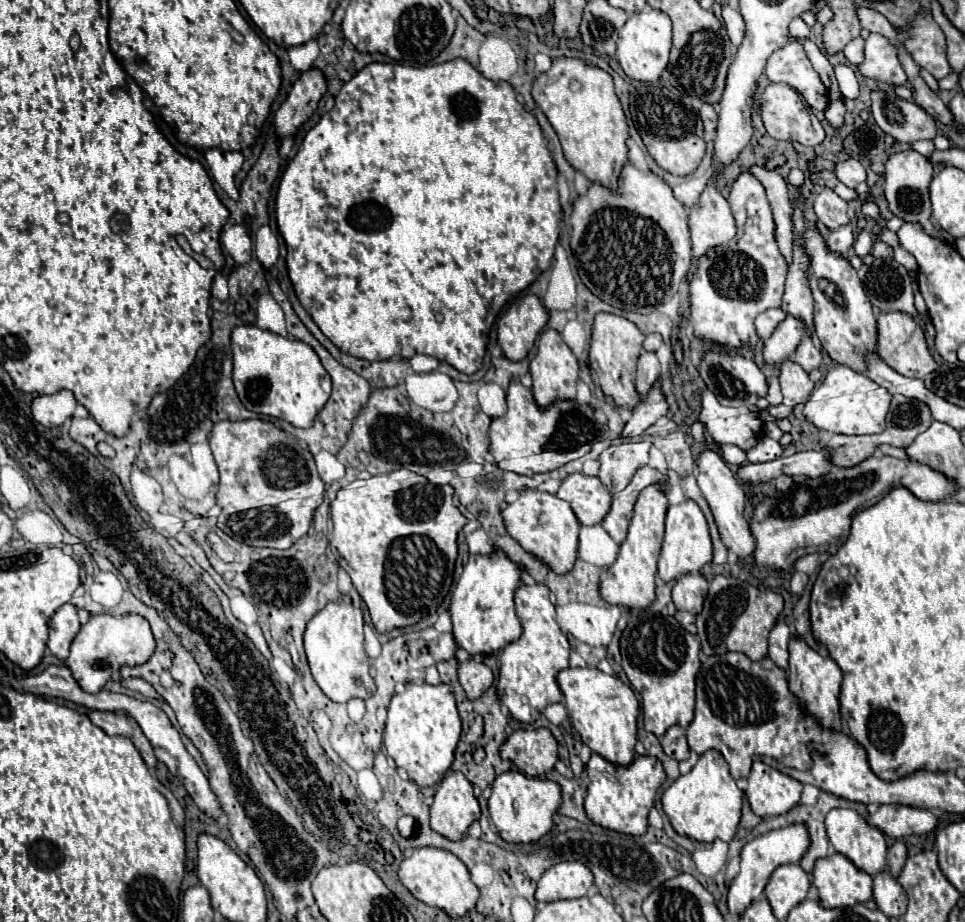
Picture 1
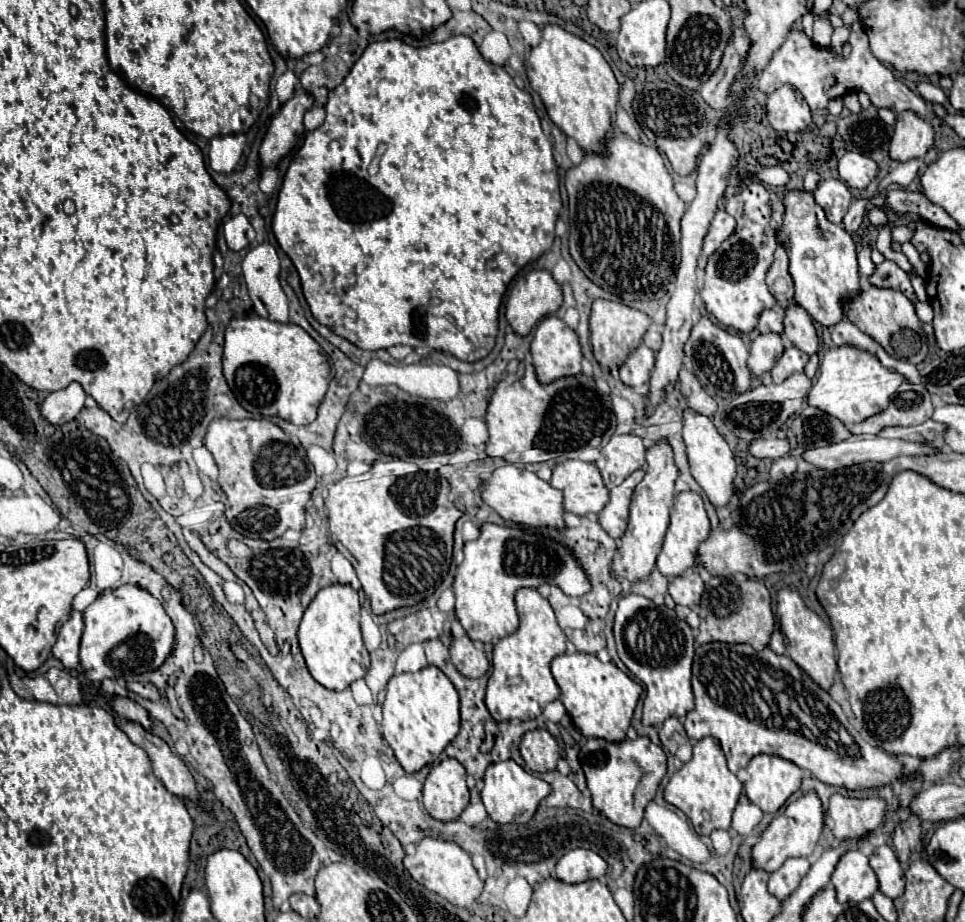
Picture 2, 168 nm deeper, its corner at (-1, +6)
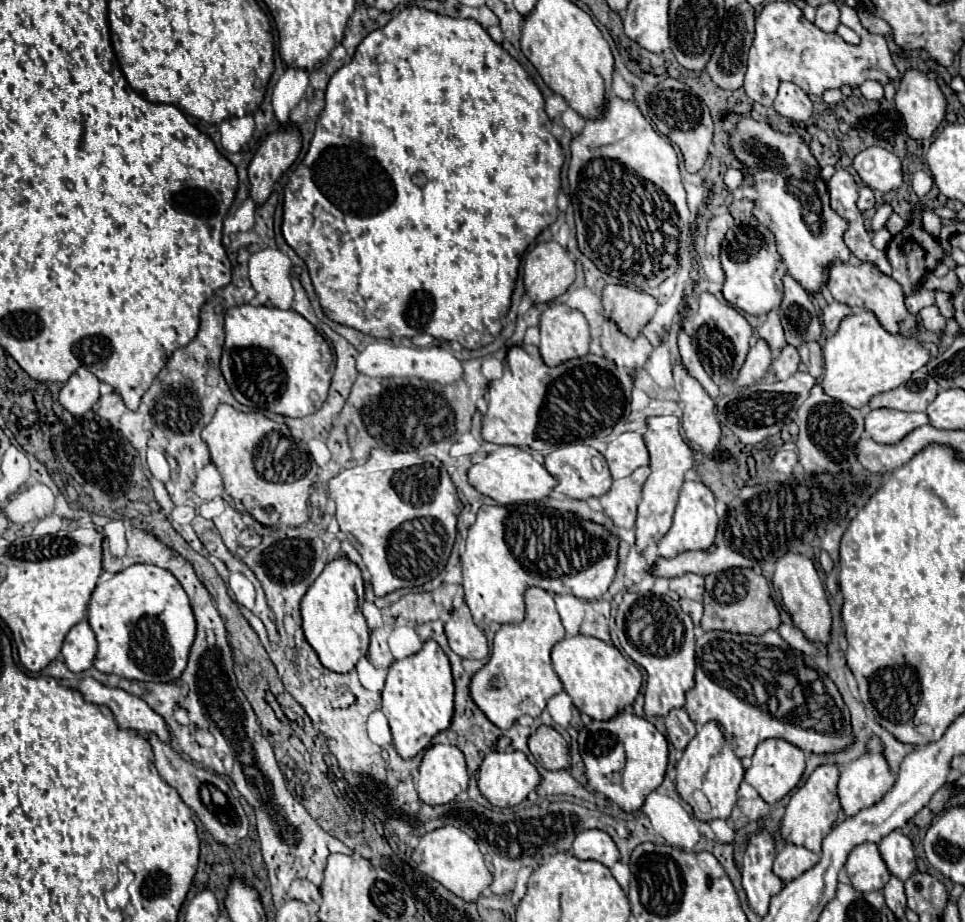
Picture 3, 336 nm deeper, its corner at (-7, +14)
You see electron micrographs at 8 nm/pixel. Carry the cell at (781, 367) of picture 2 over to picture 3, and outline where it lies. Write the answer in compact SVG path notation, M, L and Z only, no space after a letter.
M785 346L779 352L779 356L773 358L771 372L775 374L777 380L785 380L785 378L789 378L791 374L797 372L797 366L799 366L799 352L797 352L797 348Z

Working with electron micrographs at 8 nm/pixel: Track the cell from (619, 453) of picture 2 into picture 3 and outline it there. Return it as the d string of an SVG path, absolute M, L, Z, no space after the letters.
M625 432L609 442L605 450L605 460L611 470L613 480L629 476L635 468L649 464L649 452L643 436L637 432Z

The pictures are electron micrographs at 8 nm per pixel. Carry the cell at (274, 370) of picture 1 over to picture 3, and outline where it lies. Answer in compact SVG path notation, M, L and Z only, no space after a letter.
M233 306L225 310L223 378L237 402L289 418L309 416L321 408L333 376L333 352L315 326L295 310L269 306Z

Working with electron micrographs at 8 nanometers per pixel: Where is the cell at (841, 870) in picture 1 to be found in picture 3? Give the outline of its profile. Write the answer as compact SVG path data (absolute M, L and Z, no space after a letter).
M865 842L853 848L847 858L845 868L847 868L847 876L853 888L859 892L881 890L891 878L883 858L879 856L877 844L873 842Z

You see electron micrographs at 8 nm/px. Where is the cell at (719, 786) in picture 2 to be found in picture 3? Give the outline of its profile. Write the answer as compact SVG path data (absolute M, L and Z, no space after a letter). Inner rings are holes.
M707 722L697 730L695 738L683 750L683 756L677 762L675 770L677 770L677 782L675 782L677 792L693 808L693 812L695 812L695 816L699 820L711 822L715 818L723 818L723 820L729 818L729 814L731 814L731 810L733 810L733 806L737 802L737 788L739 788L741 780L743 780L745 770L741 766L741 760L733 754L733 748L725 740L725 736L719 730L717 722ZM697 790L701 790L707 796L709 804L711 804L711 810L707 814L699 812L699 808L697 808L697 804L693 800L693 794Z

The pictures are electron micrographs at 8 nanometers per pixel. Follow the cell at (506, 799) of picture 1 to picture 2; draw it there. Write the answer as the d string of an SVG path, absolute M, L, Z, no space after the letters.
M505 760L505 762L491 764L487 768L483 780L485 780L485 786L481 790L481 800L487 808L487 814L497 824L511 824L511 822L523 824L523 822L529 822L535 816L539 802L545 800L551 792L551 784L547 784L545 780L529 774L515 760Z

